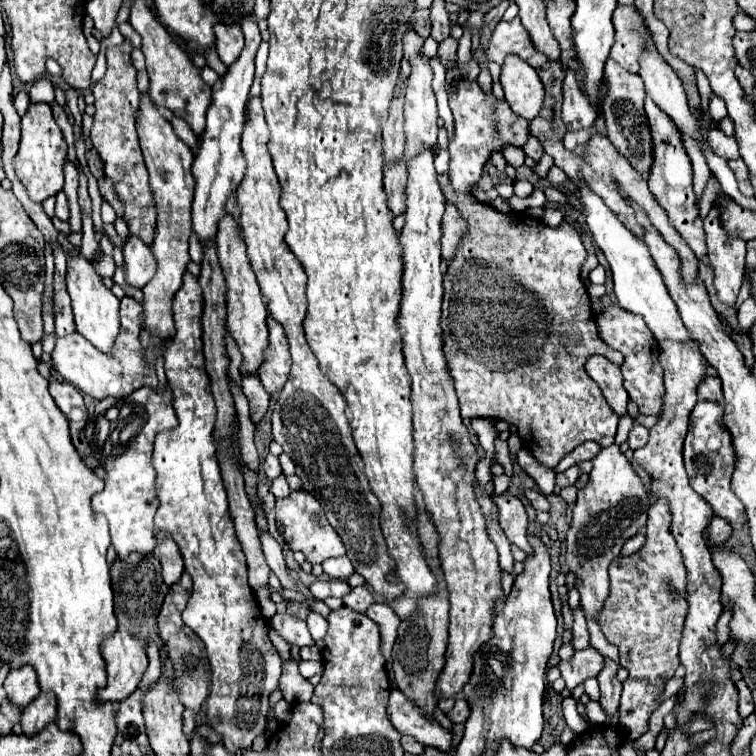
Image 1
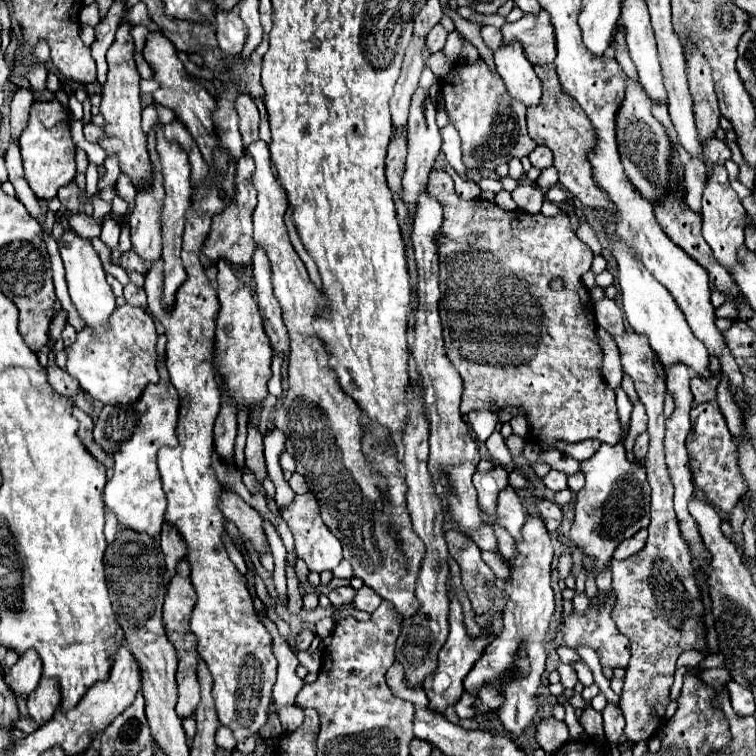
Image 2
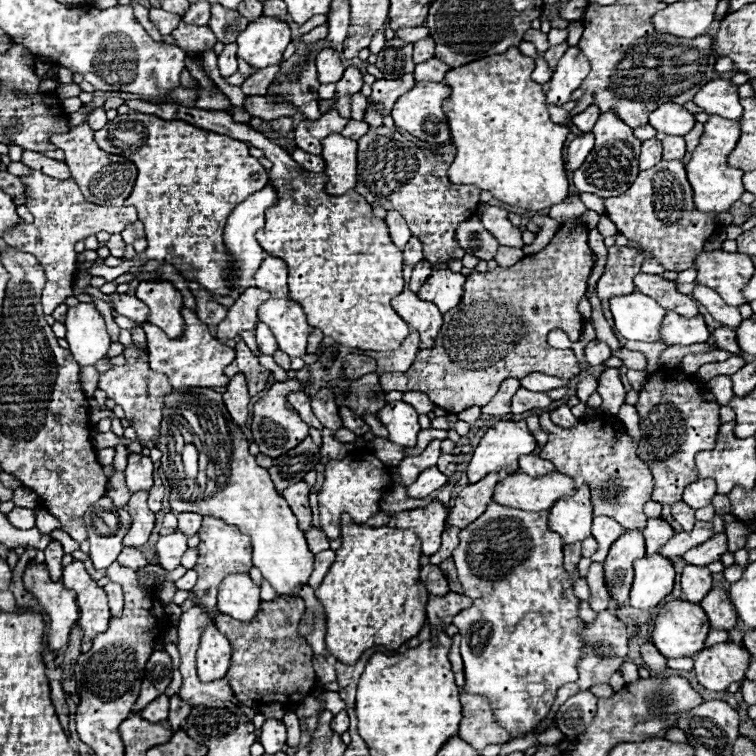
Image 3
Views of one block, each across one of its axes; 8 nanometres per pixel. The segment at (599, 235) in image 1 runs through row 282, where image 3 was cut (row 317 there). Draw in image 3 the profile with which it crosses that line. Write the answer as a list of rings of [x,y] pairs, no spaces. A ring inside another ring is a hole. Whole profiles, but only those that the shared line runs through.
[[[632,292],[628,296],[616,296],[610,300],[616,330],[626,340],[656,342],[660,340],[660,326],[666,310],[658,306],[650,296]]]

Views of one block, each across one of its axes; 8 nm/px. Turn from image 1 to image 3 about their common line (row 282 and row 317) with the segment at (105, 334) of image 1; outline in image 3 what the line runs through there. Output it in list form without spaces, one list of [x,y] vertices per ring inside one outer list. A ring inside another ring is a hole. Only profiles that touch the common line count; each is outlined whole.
[[[80,302],[78,306],[68,308],[66,314],[66,340],[70,352],[80,366],[92,366],[98,360],[106,358],[110,336],[106,322],[94,304]]]

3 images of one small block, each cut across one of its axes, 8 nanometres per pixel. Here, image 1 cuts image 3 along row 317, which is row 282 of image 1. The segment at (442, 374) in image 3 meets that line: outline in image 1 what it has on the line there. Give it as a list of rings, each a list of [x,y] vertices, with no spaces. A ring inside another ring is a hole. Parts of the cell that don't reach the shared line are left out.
[[[472,194],[470,196],[458,196],[458,208],[462,208],[466,220],[470,220],[470,232],[466,232],[466,240],[462,242],[462,248],[458,250],[458,256],[454,258],[454,264],[450,264],[450,272],[444,274],[444,304],[442,304],[442,340],[444,340],[444,354],[448,368],[456,380],[456,396],[460,402],[460,414],[462,418],[494,418],[494,420],[506,420],[516,426],[516,432],[522,440],[522,446],[532,452],[532,456],[538,460],[538,464],[546,468],[554,468],[568,452],[572,452],[576,446],[580,446],[586,440],[598,442],[600,446],[610,446],[614,442],[616,426],[618,426],[618,416],[614,410],[608,406],[602,390],[598,384],[586,374],[584,364],[590,354],[602,354],[614,364],[622,364],[624,356],[620,352],[614,352],[610,346],[606,346],[596,330],[596,316],[590,308],[590,296],[586,292],[586,286],[580,280],[580,268],[586,258],[586,250],[582,244],[582,236],[578,230],[562,222],[558,228],[546,226],[542,220],[536,220],[528,214],[502,214],[496,212],[490,204],[480,204]]]

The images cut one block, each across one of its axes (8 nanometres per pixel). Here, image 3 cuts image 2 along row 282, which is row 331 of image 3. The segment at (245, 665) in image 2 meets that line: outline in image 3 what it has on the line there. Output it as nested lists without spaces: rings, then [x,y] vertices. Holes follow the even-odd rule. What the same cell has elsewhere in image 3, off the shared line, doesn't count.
[[[182,308],[184,316],[184,332],[182,338],[166,338],[162,330],[156,326],[148,324],[144,326],[144,332],[148,336],[148,358],[150,358],[150,368],[158,370],[168,376],[170,384],[174,388],[188,388],[188,386],[204,386],[204,388],[216,388],[216,386],[226,386],[228,376],[222,374],[222,370],[235,359],[235,350],[224,346],[218,342],[208,326],[196,316],[194,310]]]

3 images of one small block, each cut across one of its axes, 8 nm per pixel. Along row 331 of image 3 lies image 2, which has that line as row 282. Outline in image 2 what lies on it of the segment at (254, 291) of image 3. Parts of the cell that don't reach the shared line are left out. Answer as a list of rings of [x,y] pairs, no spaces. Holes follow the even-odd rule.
[[[220,258],[216,266],[218,266],[218,300],[220,300],[220,312],[216,318],[218,368],[220,374],[226,378],[226,388],[232,396],[234,406],[240,408],[242,404],[246,404],[250,408],[252,404],[264,402],[268,396],[266,382],[272,376],[270,372],[272,348],[264,330],[264,320],[254,300],[254,288],[252,284],[244,284],[238,278],[238,270],[244,272],[246,276],[252,276],[252,268],[244,264],[240,264],[240,268],[234,268],[234,264],[226,258]]]

